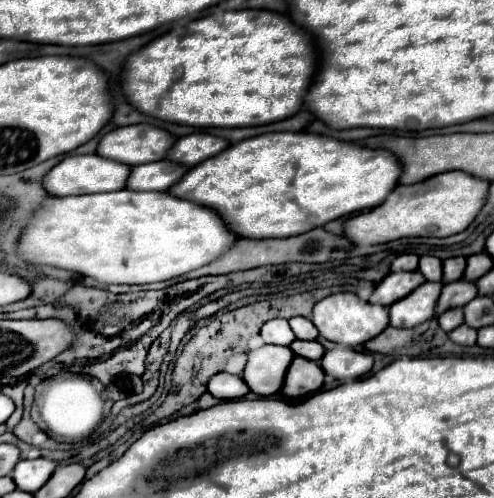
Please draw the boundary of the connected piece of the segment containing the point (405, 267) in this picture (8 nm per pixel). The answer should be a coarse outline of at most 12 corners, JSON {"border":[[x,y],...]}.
{"border":[[413,253],[397,255],[391,271],[415,271],[419,257]]}

